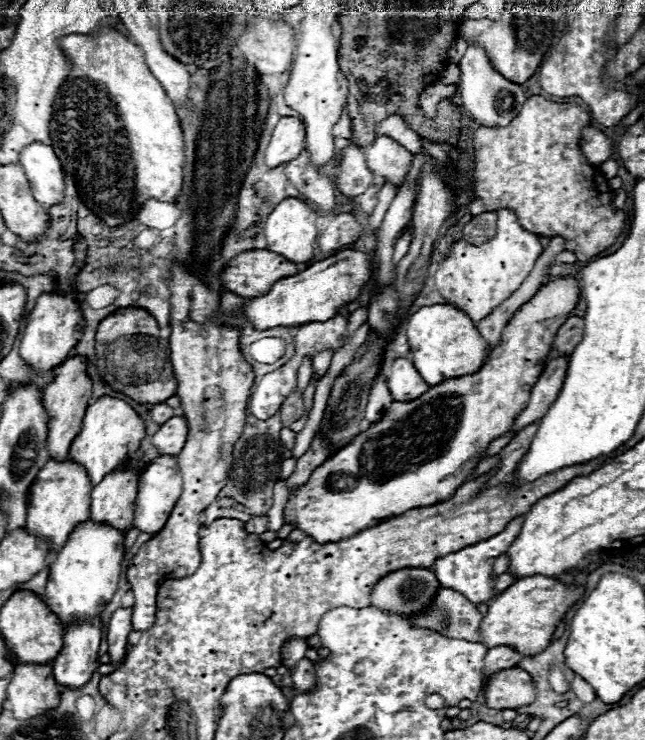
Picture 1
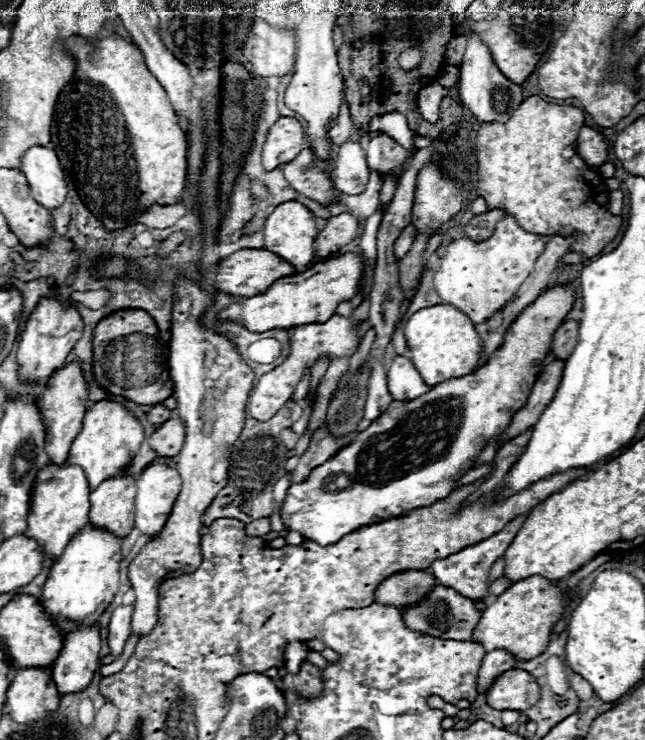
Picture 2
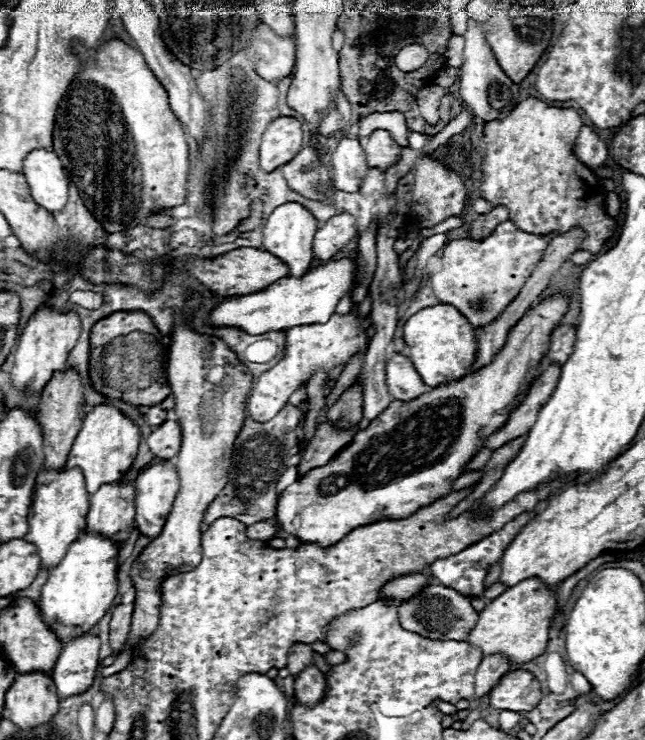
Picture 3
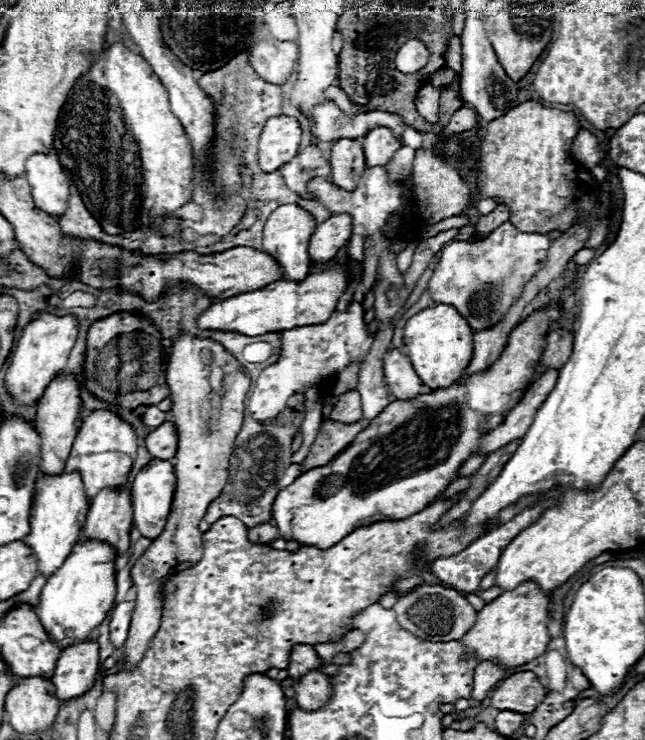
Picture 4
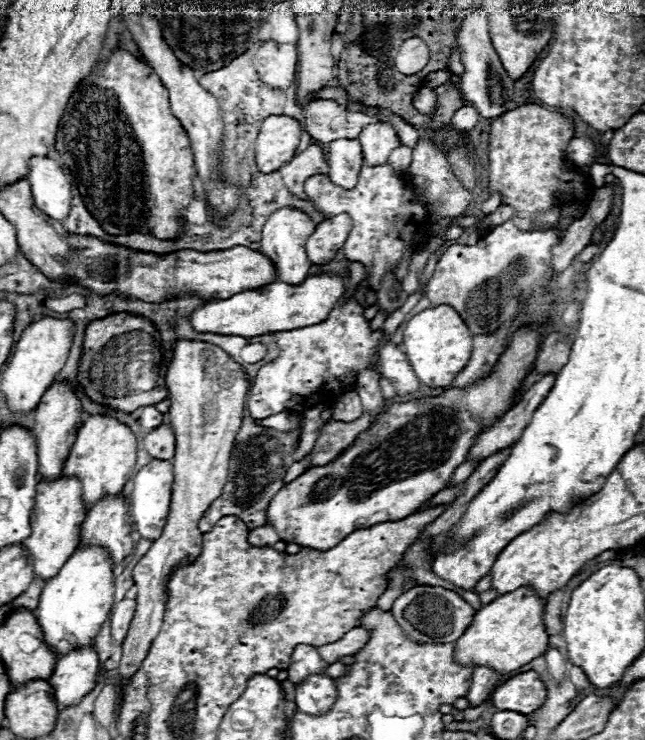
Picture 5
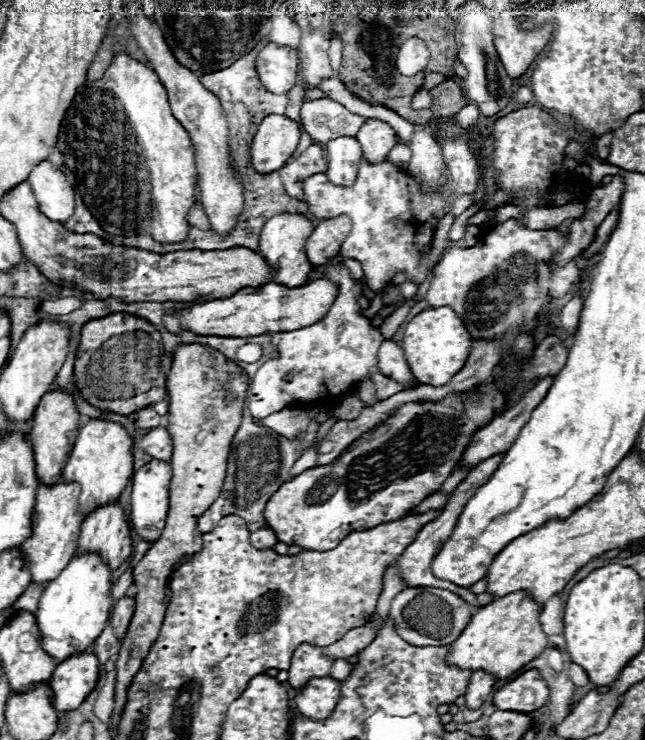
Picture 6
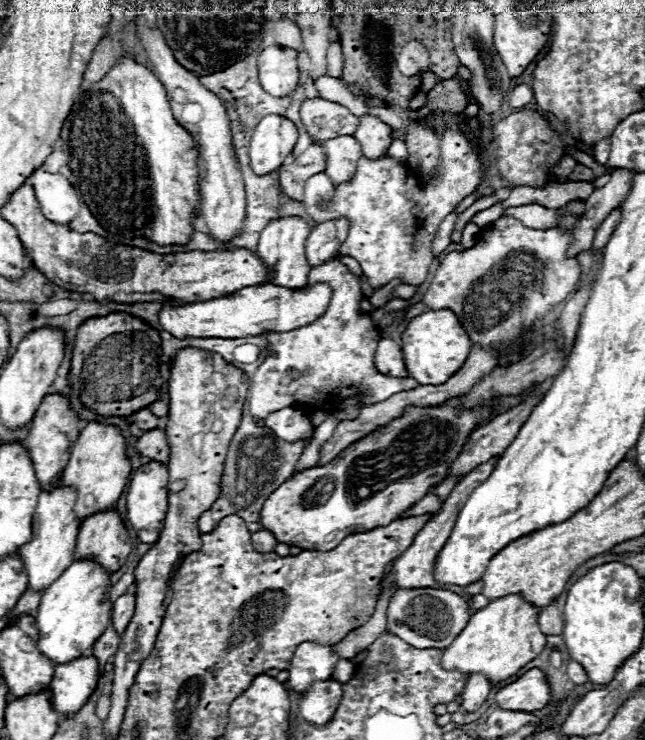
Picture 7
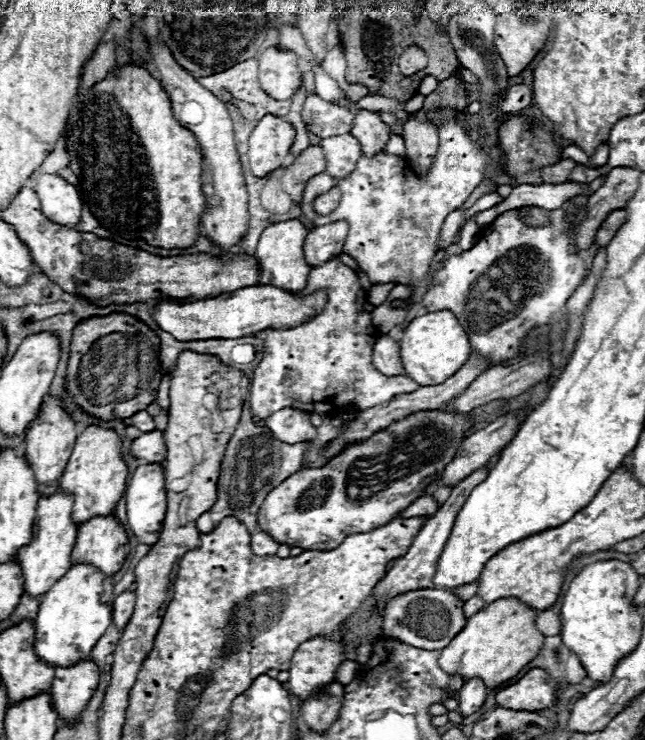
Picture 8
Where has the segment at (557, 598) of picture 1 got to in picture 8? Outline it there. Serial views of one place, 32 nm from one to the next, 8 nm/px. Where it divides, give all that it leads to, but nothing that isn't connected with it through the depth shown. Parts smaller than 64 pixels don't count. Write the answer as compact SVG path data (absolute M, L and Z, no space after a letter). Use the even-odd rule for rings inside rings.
M502 598L476 612L462 632L442 648L438 664L448 674L460 674L466 682L472 676L480 676L488 690L498 688L502 682L514 678L530 660L538 656L544 646L544 636L536 628L536 610L520 602L518 598Z

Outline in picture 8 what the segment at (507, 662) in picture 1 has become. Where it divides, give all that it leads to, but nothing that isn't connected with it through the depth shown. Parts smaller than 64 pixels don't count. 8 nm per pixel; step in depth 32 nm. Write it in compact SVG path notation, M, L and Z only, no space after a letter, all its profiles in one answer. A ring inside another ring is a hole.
M482 678L468 680L462 686L460 694L458 694L458 702L460 702L458 710L460 710L460 714L464 714L464 716L474 714L484 704L486 696L488 696L488 688L486 688L486 684L484 684Z

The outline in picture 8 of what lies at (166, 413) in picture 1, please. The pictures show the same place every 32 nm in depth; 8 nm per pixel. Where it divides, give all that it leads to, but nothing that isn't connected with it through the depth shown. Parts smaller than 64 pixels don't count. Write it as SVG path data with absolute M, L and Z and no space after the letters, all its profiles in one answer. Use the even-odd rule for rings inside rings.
M142 410L142 412L136 412L134 416L130 416L130 418L126 418L124 420L128 426L136 426L138 430L142 430L142 432L150 432L150 430L154 430L156 428L156 424L154 424L154 418L146 412L146 410Z

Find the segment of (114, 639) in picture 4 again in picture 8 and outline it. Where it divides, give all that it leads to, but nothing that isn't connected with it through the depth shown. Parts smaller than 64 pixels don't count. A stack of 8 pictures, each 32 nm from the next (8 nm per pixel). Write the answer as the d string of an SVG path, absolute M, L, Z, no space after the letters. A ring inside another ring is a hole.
M124 592L112 602L112 622L122 632L134 612L134 592Z

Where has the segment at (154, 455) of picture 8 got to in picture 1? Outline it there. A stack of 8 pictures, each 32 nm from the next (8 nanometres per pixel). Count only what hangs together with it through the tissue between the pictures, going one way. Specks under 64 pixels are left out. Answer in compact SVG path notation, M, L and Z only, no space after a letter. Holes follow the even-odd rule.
M172 416L168 422L160 426L160 430L152 436L152 444L162 452L162 454L172 454L178 456L182 452L184 442L188 438L188 424L184 416Z

